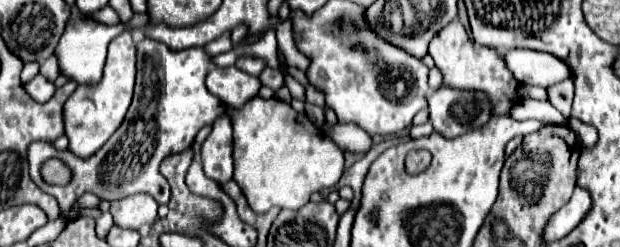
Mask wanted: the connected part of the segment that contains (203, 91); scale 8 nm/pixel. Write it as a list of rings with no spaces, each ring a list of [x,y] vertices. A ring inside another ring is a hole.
[[[141,40],[137,44],[137,84],[129,112],[119,130],[115,130],[115,134],[93,156],[79,158],[69,150],[57,150],[51,142],[33,142],[27,150],[31,180],[43,192],[55,196],[59,202],[61,218],[67,216],[83,192],[95,192],[101,200],[109,202],[147,192],[157,200],[157,204],[167,204],[169,186],[167,180],[159,174],[161,160],[169,154],[187,150],[193,144],[199,128],[211,124],[225,112],[225,104],[205,86],[205,76],[211,68],[213,58],[203,48],[171,52],[163,42]],[[53,156],[65,160],[73,168],[73,180],[69,186],[51,186],[41,178],[41,162]]]

